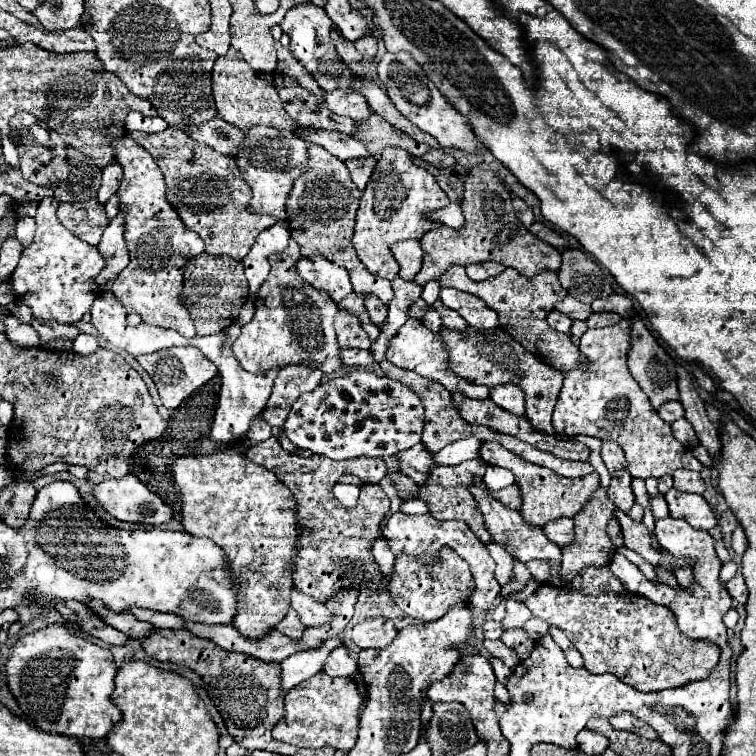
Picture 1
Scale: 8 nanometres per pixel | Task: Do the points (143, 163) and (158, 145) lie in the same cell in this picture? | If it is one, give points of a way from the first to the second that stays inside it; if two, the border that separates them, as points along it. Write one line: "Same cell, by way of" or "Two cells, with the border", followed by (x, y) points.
Two cells, with the border (128, 132), (128, 136), (145, 151), (148, 151), (153, 156), (153, 159), (155, 159), (155, 163), (159, 166), (165, 180), (166, 196)

